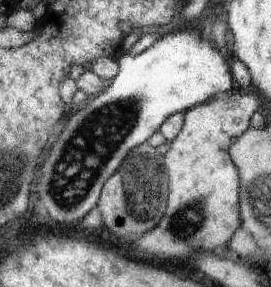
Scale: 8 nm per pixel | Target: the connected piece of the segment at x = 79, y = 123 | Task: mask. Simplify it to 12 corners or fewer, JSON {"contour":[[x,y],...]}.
{"contour":[[201,25],[121,55],[65,124],[39,198],[69,224],[166,118],[231,90]]}

